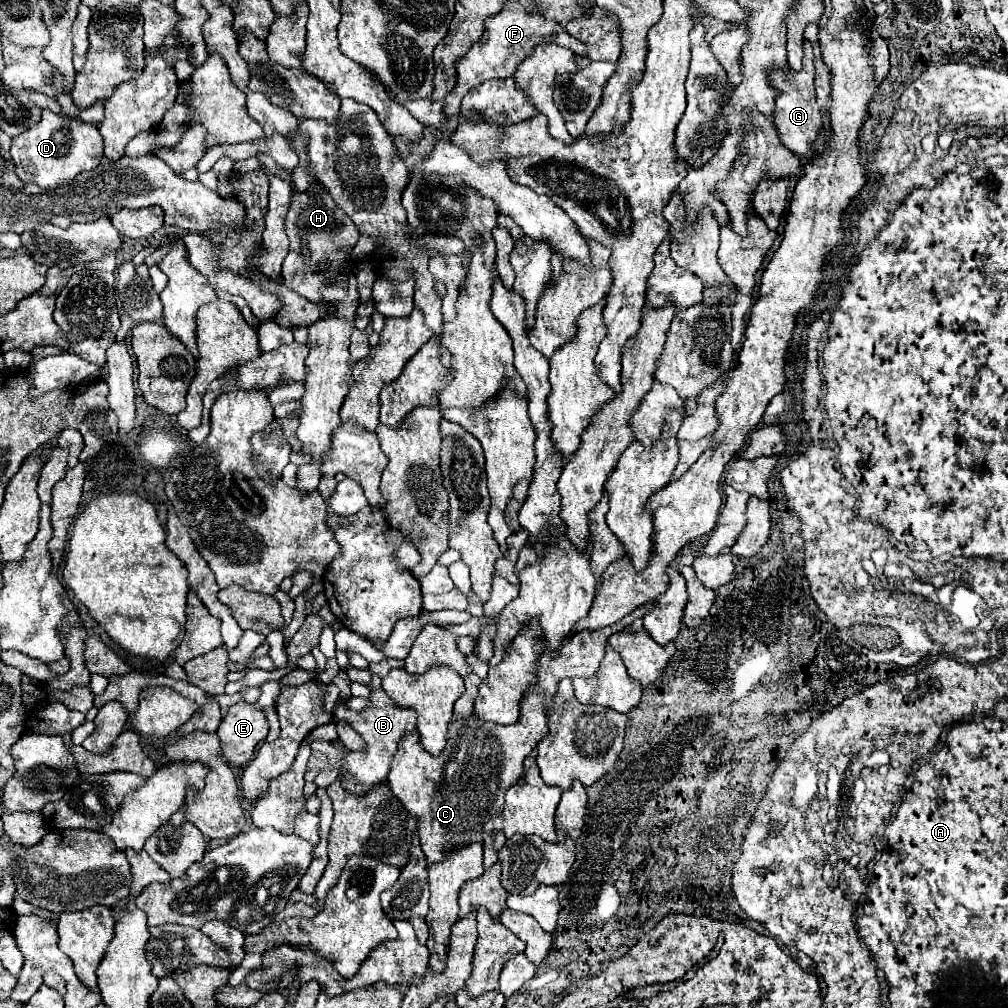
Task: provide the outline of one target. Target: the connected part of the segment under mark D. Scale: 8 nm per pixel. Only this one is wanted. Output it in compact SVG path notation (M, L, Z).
M44 110L36 126L16 136L10 146L16 174L22 182L36 182L42 188L56 188L76 178L84 170L92 170L102 160L102 136L94 124L70 120L68 116Z

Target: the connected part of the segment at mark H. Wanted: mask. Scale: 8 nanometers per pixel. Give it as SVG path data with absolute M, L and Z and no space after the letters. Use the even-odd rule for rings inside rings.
M314 188L310 192L292 192L288 214L284 218L286 234L290 238L290 252L282 264L282 280L288 288L300 292L300 296L308 300L320 300L320 286L324 284L340 284L346 286L348 278L354 274L352 266L352 250L358 242L358 228L352 224L348 214L334 204L330 192L324 188ZM300 248L310 250L308 256L302 254Z

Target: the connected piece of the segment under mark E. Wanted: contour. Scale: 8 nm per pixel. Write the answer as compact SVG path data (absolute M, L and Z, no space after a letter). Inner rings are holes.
M234 704L228 708L228 714L222 718L222 724L220 728L216 730L220 742L222 742L222 748L224 748L224 754L226 754L226 760L230 764L230 768L244 768L244 766L254 758L254 749L268 734L268 722L266 722L266 716L262 710L256 710L252 704Z

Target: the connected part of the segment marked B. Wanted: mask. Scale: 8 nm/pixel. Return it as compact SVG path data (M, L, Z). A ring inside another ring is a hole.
M372 690L370 692L370 706L362 712L347 712L347 708L340 703L340 720L346 720L366 740L366 750L362 752L348 752L342 756L342 750L328 742L312 742L312 752L322 752L326 756L326 770L338 768L338 780L344 790L348 790L354 796L364 796L374 786L384 784L388 778L388 772L392 768L392 758L398 750L398 742L406 734L416 732L416 712L410 708L396 708L384 690Z

